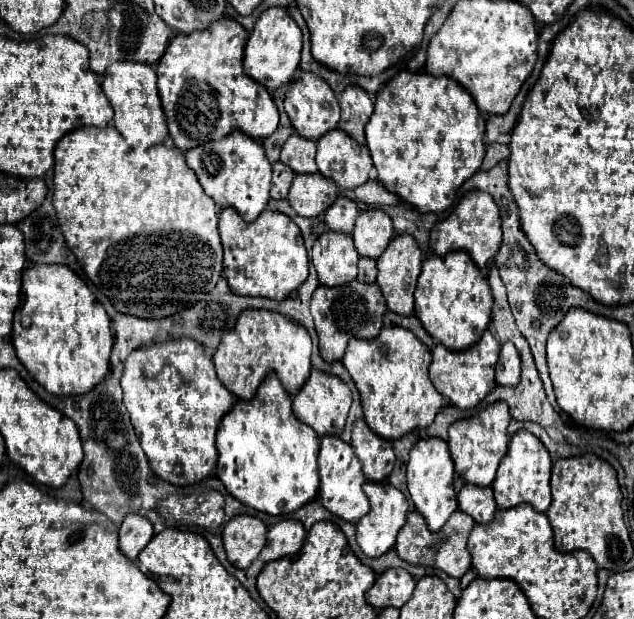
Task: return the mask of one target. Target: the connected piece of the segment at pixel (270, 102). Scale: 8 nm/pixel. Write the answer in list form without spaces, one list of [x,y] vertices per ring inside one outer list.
[[[222,17],[204,31],[194,31],[190,35],[176,35],[170,41],[164,57],[158,63],[156,73],[158,73],[158,93],[168,119],[170,137],[174,139],[174,145],[180,151],[188,151],[190,147],[198,147],[202,143],[222,139],[230,131],[242,131],[252,139],[264,139],[266,135],[272,135],[276,131],[278,109],[274,105],[274,99],[270,97],[266,87],[250,79],[242,67],[246,39],[248,33],[238,21]]]

